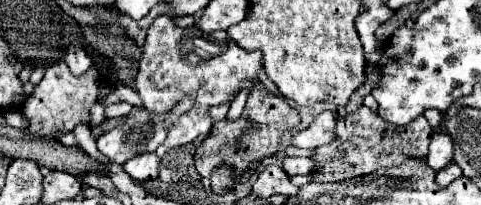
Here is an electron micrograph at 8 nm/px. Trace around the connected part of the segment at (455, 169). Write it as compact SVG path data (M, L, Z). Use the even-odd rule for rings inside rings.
M451 162L451 164L447 164L443 170L437 172L435 182L437 182L439 186L447 186L447 184L451 184L455 178L459 178L459 176L461 176L461 168L459 168L455 162Z

